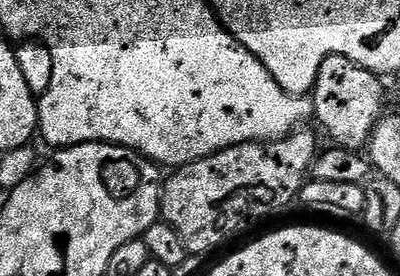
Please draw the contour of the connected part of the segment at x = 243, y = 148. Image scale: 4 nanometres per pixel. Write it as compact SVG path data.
M294 130L281 140L258 142L256 144L236 144L216 152L214 156L204 156L190 164L182 164L173 177L164 181L161 189L160 219L172 226L175 234L183 238L183 246L191 254L209 252L217 248L228 236L237 232L241 216L273 216L281 212L292 200L301 195L307 183L313 162L319 155L317 140L306 130Z

